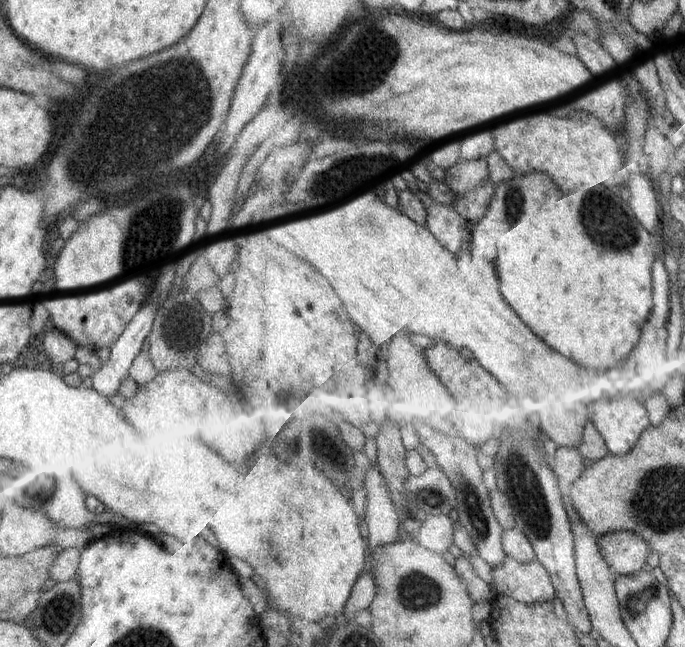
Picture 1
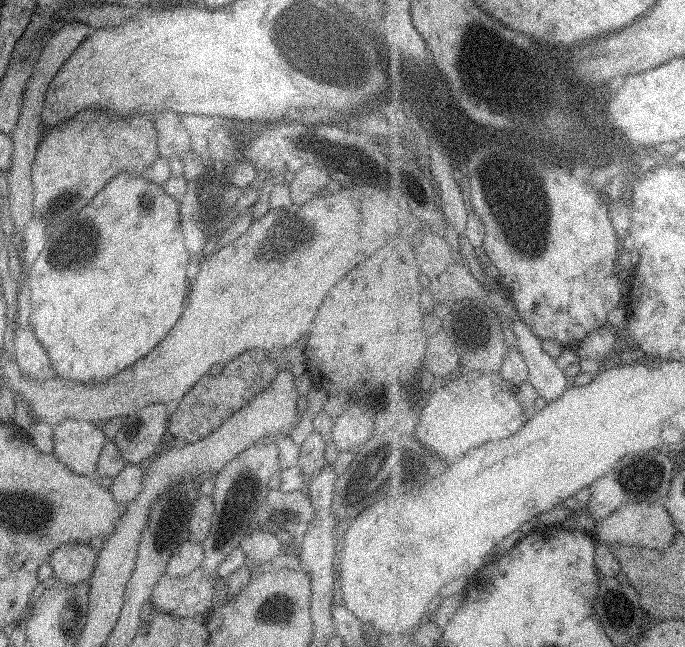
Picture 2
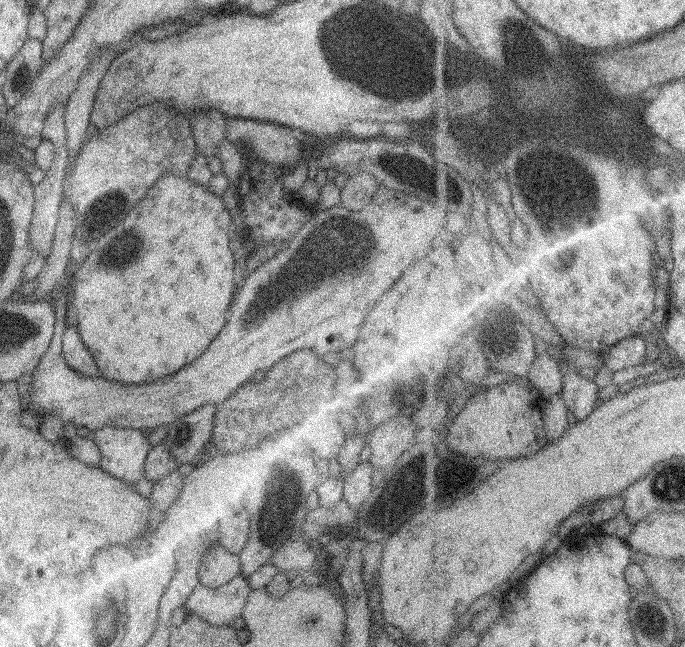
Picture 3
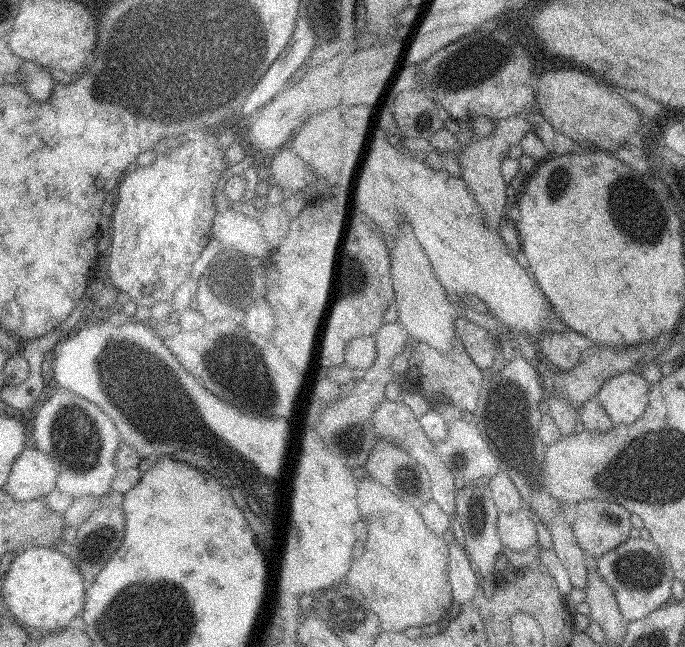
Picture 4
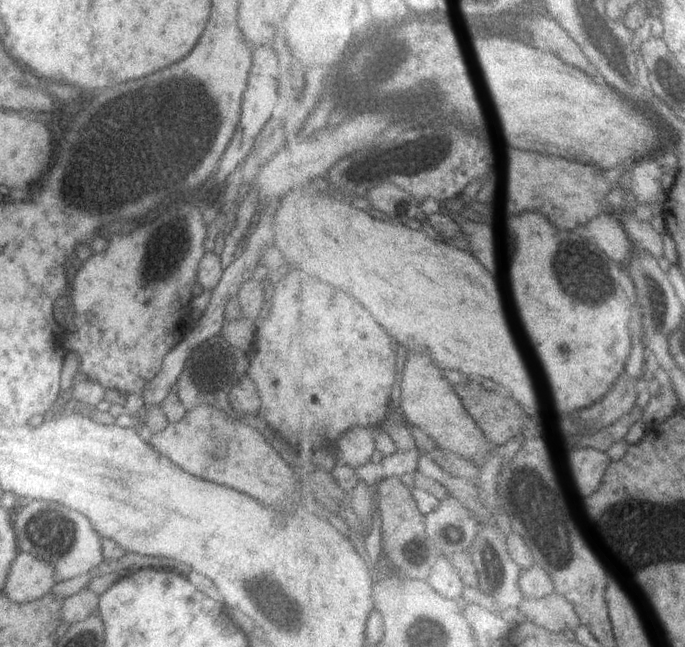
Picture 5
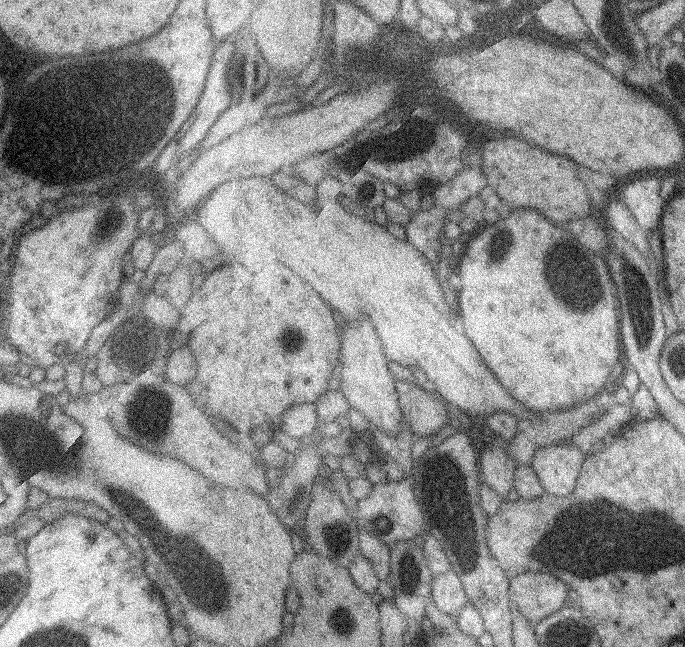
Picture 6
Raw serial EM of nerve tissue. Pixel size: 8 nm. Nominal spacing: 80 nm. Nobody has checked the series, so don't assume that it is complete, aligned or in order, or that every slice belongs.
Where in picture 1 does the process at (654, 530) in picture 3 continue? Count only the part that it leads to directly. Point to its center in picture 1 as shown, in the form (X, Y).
(19, 531)

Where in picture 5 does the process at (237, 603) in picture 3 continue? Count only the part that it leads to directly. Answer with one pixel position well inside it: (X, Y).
(555, 613)

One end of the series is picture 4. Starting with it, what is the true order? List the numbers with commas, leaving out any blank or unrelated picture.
4, 6, 5, 1, 2, 3

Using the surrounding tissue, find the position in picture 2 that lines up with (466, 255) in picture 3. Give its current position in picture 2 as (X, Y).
(420, 250)

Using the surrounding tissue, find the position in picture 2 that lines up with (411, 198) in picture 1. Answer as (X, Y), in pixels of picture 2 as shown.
(249, 204)

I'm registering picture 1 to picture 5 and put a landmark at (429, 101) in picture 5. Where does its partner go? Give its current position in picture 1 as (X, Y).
(412, 105)

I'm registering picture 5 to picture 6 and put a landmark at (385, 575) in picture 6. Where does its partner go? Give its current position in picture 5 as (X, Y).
(467, 583)

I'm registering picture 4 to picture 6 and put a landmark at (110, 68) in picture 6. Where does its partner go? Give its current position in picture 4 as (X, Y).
(205, 1)

